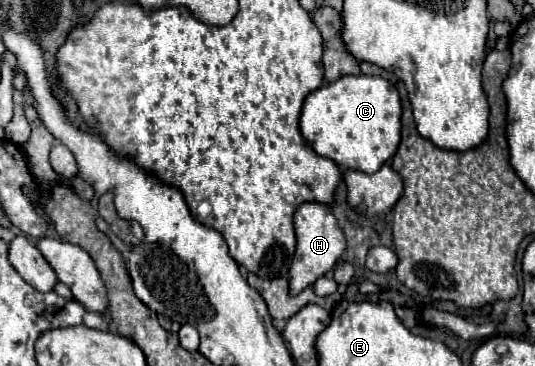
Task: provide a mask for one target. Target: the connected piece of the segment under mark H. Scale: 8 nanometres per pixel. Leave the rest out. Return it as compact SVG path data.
M308 201L296 207L294 229L296 229L298 245L296 245L296 253L294 253L292 267L290 267L290 293L298 295L302 289L310 287L318 277L334 269L336 261L346 249L346 239L344 239L342 229L336 223L332 209L326 203L318 203L318 201Z

